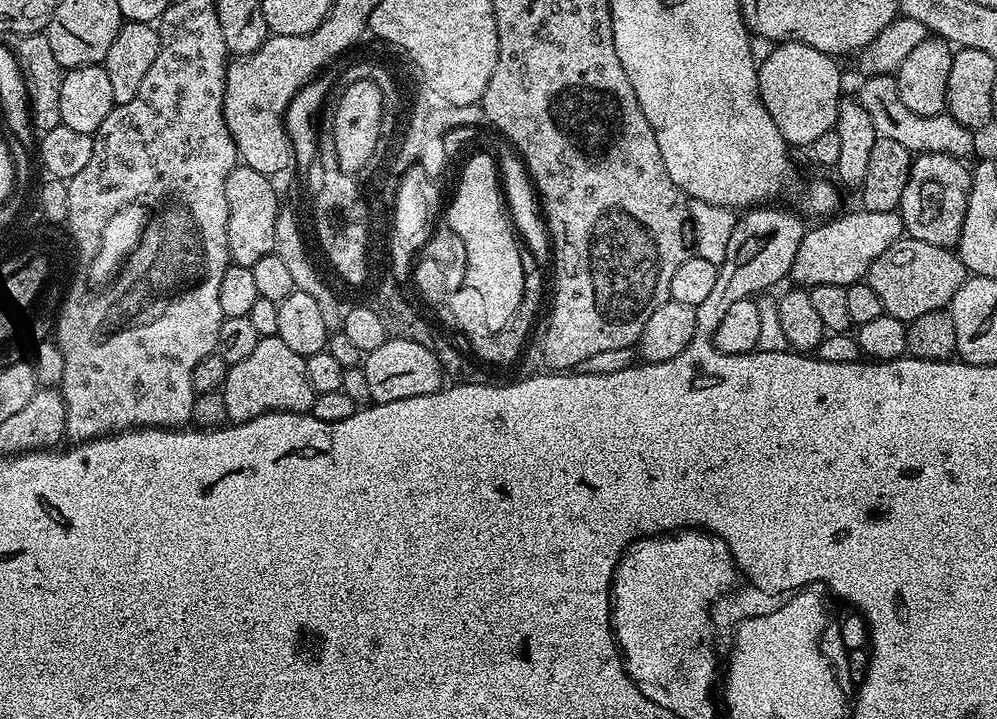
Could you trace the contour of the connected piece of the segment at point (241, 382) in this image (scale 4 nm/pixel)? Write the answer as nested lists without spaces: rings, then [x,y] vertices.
[[[261,336],[258,346],[242,362],[229,367],[223,386],[226,414],[229,421],[253,420],[267,412],[311,413],[317,398],[306,378],[306,362],[303,356],[294,354],[280,336]]]

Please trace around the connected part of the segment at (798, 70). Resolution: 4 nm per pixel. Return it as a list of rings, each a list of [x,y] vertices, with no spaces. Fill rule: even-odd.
[[[780,42],[773,48],[758,64],[760,97],[782,138],[792,146],[807,146],[836,127],[842,99],[839,63],[822,50],[798,42]]]

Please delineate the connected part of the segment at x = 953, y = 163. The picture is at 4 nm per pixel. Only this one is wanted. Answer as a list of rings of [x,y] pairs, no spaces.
[[[922,152],[913,159],[906,190],[902,190],[902,202],[898,209],[900,217],[904,219],[905,233],[911,239],[950,249],[959,245],[962,226],[966,222],[968,190],[972,186],[972,172],[964,164],[967,163],[963,159],[947,156],[944,152]]]

